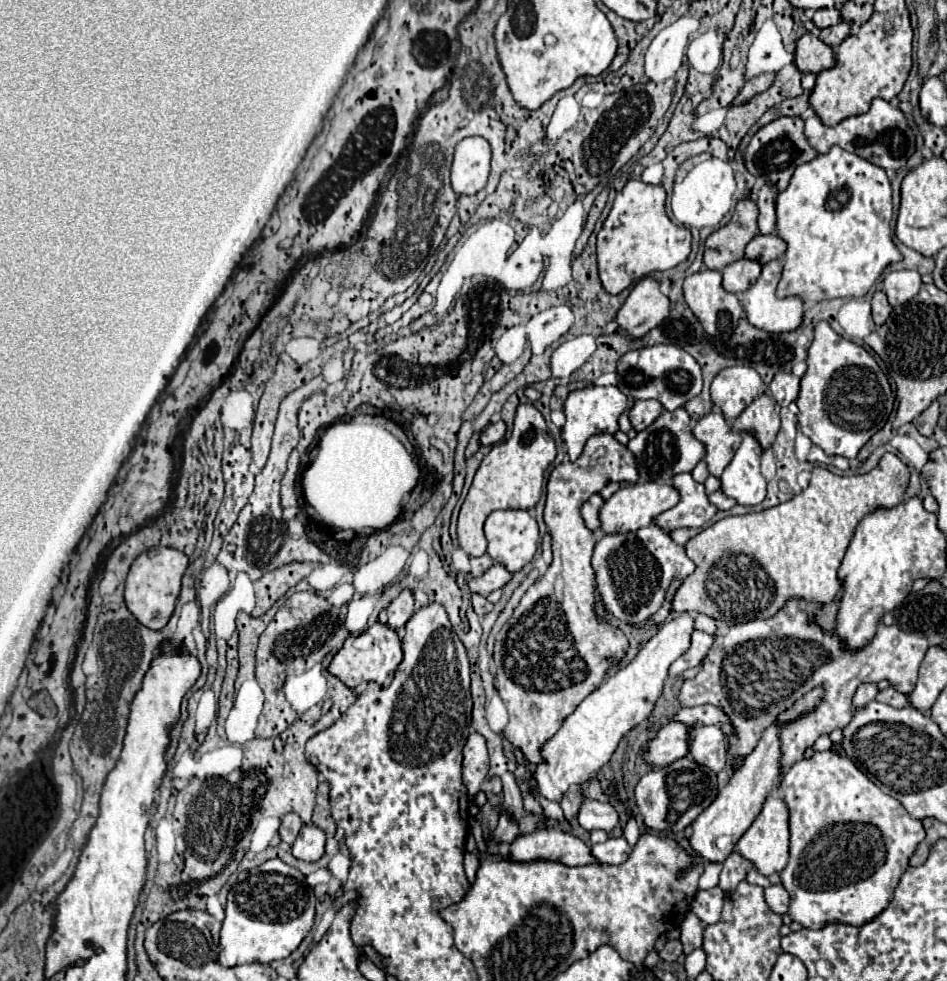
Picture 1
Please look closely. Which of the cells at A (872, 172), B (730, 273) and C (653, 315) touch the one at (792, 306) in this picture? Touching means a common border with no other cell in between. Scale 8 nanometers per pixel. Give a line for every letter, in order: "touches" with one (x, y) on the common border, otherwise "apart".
A: touches (787, 296)
B: touches (752, 284)
C: apart

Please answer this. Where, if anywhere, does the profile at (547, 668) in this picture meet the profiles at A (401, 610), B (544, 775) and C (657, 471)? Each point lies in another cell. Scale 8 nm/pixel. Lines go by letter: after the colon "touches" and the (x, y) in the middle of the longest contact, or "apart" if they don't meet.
A: apart
B: touches (566, 718)
C: touches (634, 460)

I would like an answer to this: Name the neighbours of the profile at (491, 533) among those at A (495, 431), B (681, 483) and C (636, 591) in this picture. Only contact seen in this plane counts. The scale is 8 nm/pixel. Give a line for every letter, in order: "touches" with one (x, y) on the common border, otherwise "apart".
A: apart
B: apart
C: apart

